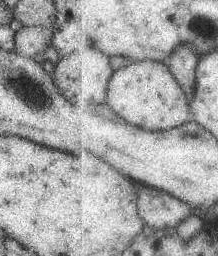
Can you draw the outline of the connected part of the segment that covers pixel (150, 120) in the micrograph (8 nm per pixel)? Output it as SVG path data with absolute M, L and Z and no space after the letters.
M146 60L134 63L134 65L129 63L126 69L116 70L113 80L110 83L108 105L112 109L116 109L118 113L122 113L122 117L126 117L126 121L130 121L130 123L134 123L134 125L150 131L176 129L195 119L188 93L186 93L182 83L174 75L171 66L162 63L162 61Z

